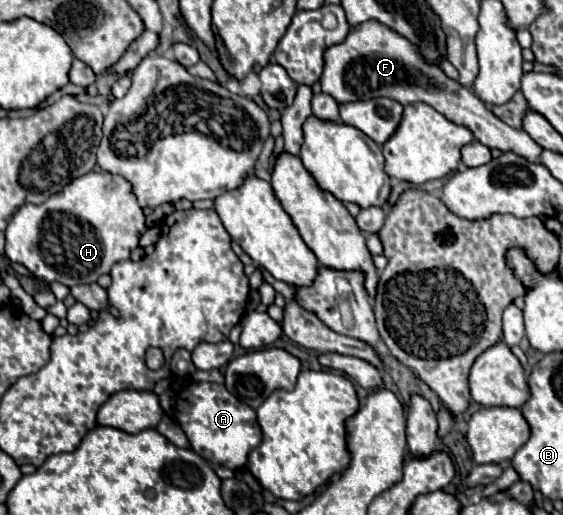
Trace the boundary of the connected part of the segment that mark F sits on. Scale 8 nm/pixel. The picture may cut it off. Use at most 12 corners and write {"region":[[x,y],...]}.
{"region":[[350,29],[324,53],[338,103],[422,101],[476,141],[536,163],[542,147],[404,37]]}

